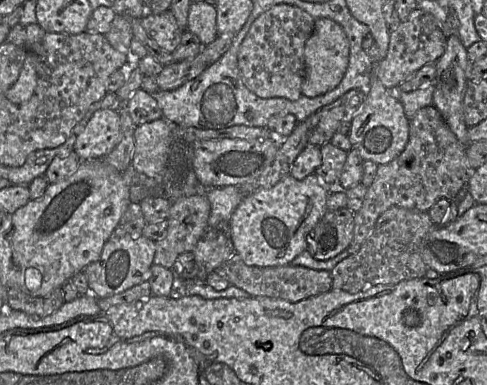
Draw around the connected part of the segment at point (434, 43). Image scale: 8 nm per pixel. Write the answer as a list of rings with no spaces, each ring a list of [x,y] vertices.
[[[420,8],[413,10],[407,20],[402,21],[394,31],[390,32],[387,55],[376,67],[379,80],[387,89],[397,88],[421,67],[435,64],[446,50],[447,39],[441,30],[441,23],[432,14]]]

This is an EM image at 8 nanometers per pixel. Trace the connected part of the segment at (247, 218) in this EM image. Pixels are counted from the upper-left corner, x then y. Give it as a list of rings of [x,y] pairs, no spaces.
[[[310,174],[303,180],[287,175],[271,188],[257,189],[242,198],[229,221],[229,236],[236,252],[248,266],[276,267],[291,263],[307,248],[307,235],[327,212],[327,198],[331,192],[320,178]]]

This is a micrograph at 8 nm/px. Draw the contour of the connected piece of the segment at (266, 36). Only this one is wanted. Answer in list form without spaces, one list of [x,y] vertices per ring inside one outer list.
[[[277,4],[252,24],[238,52],[238,67],[244,85],[260,98],[280,97],[296,101],[302,96],[305,76],[304,47],[315,19],[290,4]]]

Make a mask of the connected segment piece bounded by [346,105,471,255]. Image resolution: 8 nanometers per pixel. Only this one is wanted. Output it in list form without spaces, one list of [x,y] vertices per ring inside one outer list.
[[[427,106],[420,108],[414,117],[409,121],[409,139],[408,142],[404,148],[404,150],[391,162],[383,165],[378,165],[376,176],[371,183],[369,187],[367,187],[367,193],[365,195],[364,201],[362,203],[361,208],[354,213],[354,232],[353,232],[353,239],[348,246],[346,250],[348,250],[349,255],[354,254],[358,252],[358,250],[361,248],[362,244],[366,240],[366,238],[369,236],[371,231],[373,230],[377,219],[379,216],[384,213],[386,210],[388,210],[391,207],[402,207],[409,210],[416,210],[416,211],[422,211],[427,212],[438,200],[440,199],[447,199],[447,200],[453,200],[457,193],[464,187],[467,187],[468,179],[471,175],[471,170],[468,167],[468,163],[466,160],[466,149],[467,146],[463,145],[455,134],[450,130],[444,119],[442,118],[440,112],[434,107],[434,106]]]

